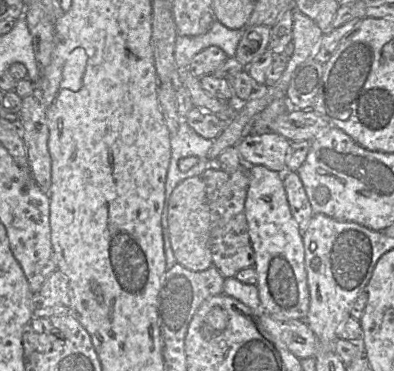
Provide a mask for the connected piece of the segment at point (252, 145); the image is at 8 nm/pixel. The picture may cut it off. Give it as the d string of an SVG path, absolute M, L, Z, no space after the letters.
M275 133L249 134L240 140L236 147L244 163L249 166L263 165L279 172L286 167L286 156L290 141Z

